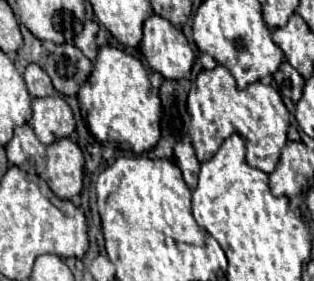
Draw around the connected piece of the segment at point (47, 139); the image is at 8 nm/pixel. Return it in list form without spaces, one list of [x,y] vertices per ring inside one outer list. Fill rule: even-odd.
[[[62,96],[34,98],[32,110],[34,114],[30,126],[42,144],[48,146],[60,138],[68,138],[74,134],[74,116]]]

